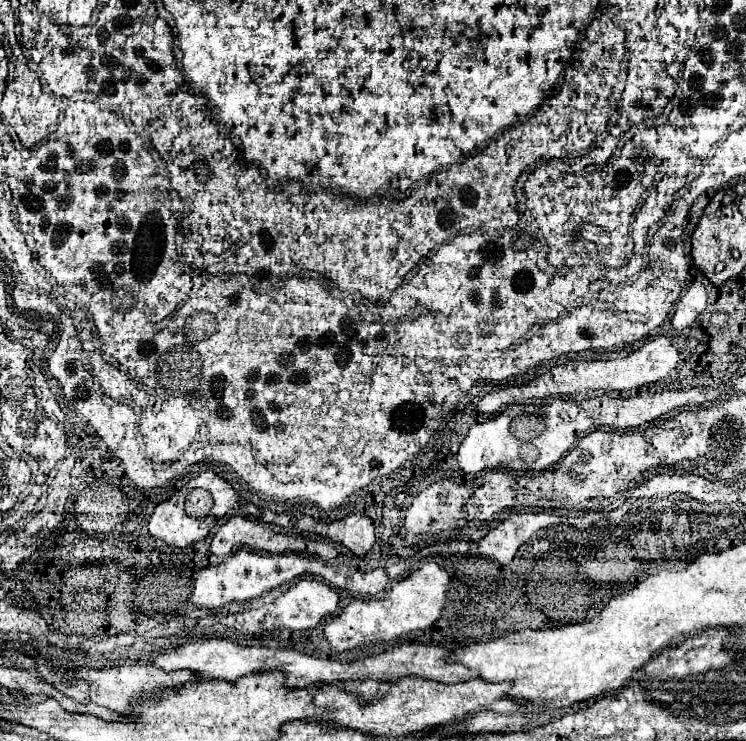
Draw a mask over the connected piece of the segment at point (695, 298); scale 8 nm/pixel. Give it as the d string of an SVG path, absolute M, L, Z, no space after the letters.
M693 282L689 290L683 294L681 302L677 304L675 316L673 316L673 326L677 330L687 330L687 326L705 310L707 306L707 292L701 282Z

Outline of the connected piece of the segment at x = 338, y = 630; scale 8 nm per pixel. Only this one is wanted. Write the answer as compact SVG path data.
M427 562L421 568L413 570L407 578L395 582L387 592L383 592L383 596L371 600L355 600L347 604L339 616L331 618L325 624L325 636L337 652L343 652L363 644L381 644L413 630L425 630L441 618L441 610L447 602L449 584L451 576L435 562Z

